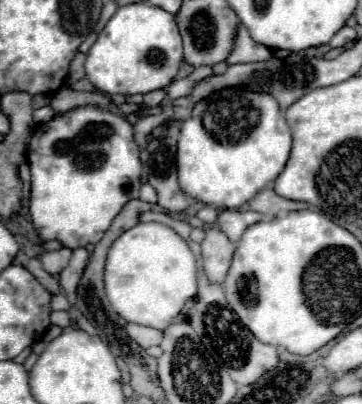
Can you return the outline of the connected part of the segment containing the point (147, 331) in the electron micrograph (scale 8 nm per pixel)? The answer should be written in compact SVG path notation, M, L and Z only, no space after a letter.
M128 323L128 325L126 325L126 333L128 333L130 339L134 339L142 349L148 349L148 347L152 347L152 345L160 345L160 343L162 343L162 331L160 331L160 329L154 329L154 327Z

